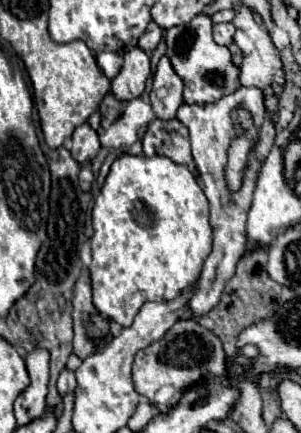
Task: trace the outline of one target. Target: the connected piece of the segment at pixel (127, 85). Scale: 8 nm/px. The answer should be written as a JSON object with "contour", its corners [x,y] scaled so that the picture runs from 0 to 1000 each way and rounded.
{"contour":[[[445,106],[412,125],[412,152],[399,171],[372,185],[372,203],[385,226],[439,231],[478,212],[485,185],[498,176],[498,129]]]}

